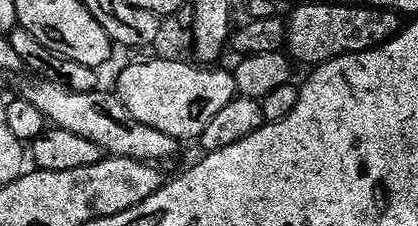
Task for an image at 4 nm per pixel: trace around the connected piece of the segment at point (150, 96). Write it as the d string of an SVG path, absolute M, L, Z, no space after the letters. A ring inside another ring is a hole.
M174 59L134 63L119 73L116 94L136 121L160 129L160 133L168 133L168 137L179 141L197 140L208 121L212 121L212 117L236 97L236 90L229 70L216 71L218 69L190 63L177 63Z

